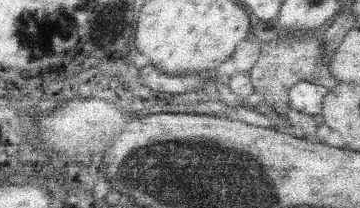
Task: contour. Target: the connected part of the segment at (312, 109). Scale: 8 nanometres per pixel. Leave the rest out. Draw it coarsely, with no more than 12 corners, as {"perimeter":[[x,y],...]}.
{"perimeter":[[299,81],[287,90],[290,109],[314,116],[328,89]]}

